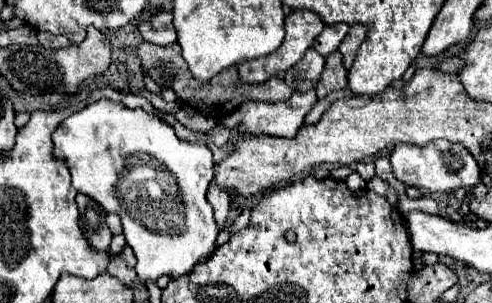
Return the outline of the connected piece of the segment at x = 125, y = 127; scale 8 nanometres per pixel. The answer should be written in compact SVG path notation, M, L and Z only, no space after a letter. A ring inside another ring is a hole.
M109 99L95 101L81 111L73 113L71 119L65 119L55 135L55 157L67 159L73 187L95 199L107 213L117 213L121 217L123 233L127 245L133 247L137 265L135 273L139 281L157 281L161 275L169 275L177 279L193 269L195 263L207 259L215 251L215 239L219 235L219 227L213 221L213 209L207 203L207 187L213 179L213 155L207 145L191 145L187 141L179 141L171 125L163 123L157 117L143 113L143 109L129 109L123 103L115 103ZM131 155L153 159L153 183L123 183L123 203L119 201L119 183L121 183L121 167L127 169L127 159Z

